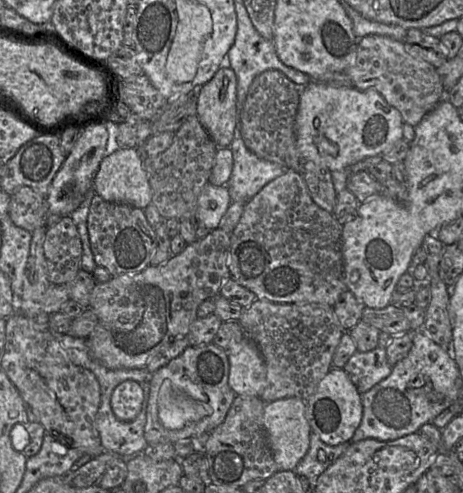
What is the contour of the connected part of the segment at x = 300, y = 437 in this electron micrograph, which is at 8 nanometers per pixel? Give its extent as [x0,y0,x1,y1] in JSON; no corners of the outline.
[263,397,311,471]

